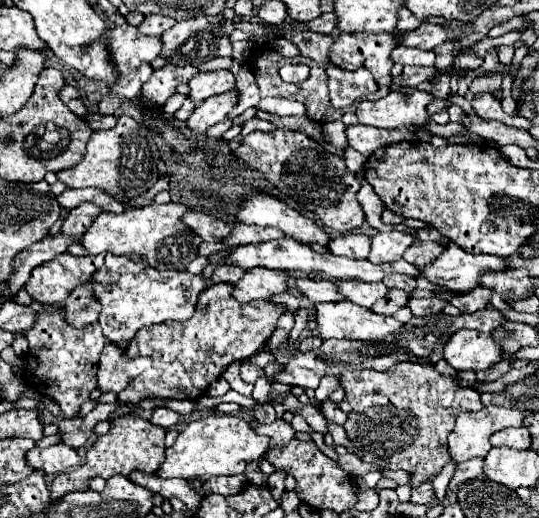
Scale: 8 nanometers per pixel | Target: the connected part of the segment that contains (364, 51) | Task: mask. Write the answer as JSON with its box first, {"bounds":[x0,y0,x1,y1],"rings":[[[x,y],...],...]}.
{"bounds":[330,33,398,99],"rings":[[[340,33],[330,47],[330,61],[346,71],[356,71],[366,67],[372,71],[374,81],[378,83],[378,91],[370,95],[370,99],[384,97],[390,91],[390,51],[398,45],[394,33],[378,33],[378,35],[346,35]]]}

